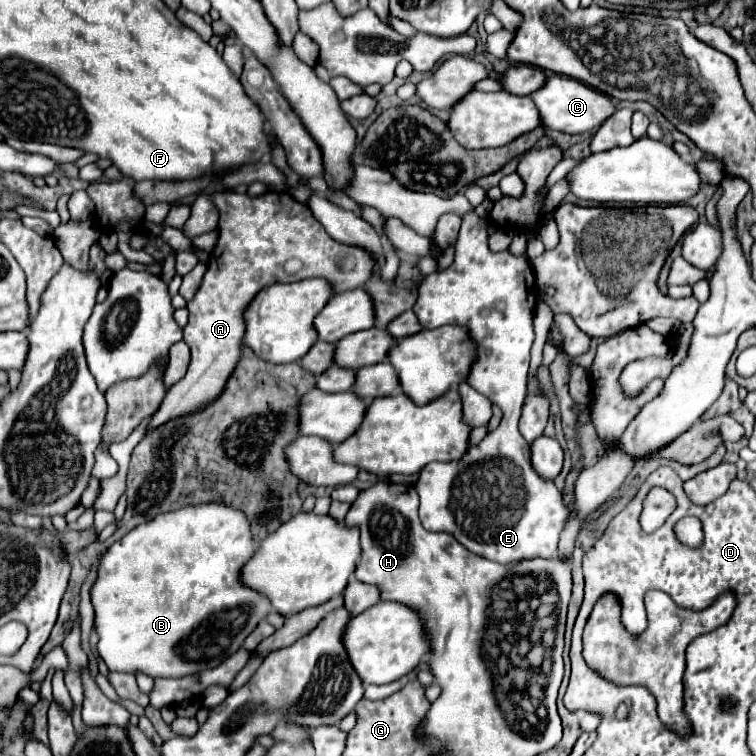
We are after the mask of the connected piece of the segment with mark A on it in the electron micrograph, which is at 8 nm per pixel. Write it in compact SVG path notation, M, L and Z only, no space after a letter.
M267 191L261 197L249 197L245 193L217 193L213 201L221 213L219 243L211 251L211 261L207 263L207 273L199 291L187 303L189 323L183 329L183 341L191 349L191 365L187 375L167 391L145 433L177 417L199 413L219 399L243 353L243 313L261 289L273 283L325 277L333 283L335 293L339 293L363 287L373 277L377 265L367 249L331 239L323 225L313 217L311 209L295 201L285 191Z

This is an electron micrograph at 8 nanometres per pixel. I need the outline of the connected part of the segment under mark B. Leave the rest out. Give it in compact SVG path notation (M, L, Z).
M197 505L197 507L189 507L189 509L177 509L177 511L169 511L163 513L161 517L155 517L153 521L139 525L137 529L129 531L123 539L115 541L107 553L101 557L99 569L97 569L97 579L91 585L91 603L95 609L95 631L97 631L97 653L99 657L105 661L105 665L109 667L109 671L115 673L145 673L153 679L159 677L187 677L187 675L195 675L199 671L205 669L213 669L219 663L223 663L227 657L231 657L245 641L245 637L257 627L259 621L265 619L265 615L271 611L269 601L265 601L263 595L259 595L253 589L247 589L245 585L241 585L239 581L239 571L241 565L245 565L245 561L249 561L249 557L255 553L255 543L251 539L251 531L249 531L249 523L245 521L245 515L237 509L229 509L227 505Z

